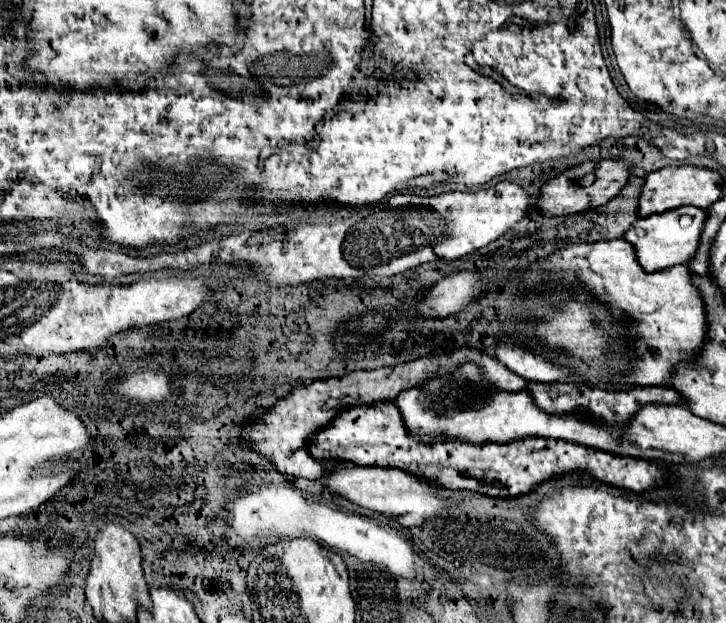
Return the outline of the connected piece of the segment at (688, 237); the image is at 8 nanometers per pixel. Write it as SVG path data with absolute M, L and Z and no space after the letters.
M682 206L662 214L652 214L648 218L638 218L636 224L624 234L624 238L636 248L636 260L646 272L664 270L676 264L688 264L696 252L702 226L706 222L706 212L694 206Z

